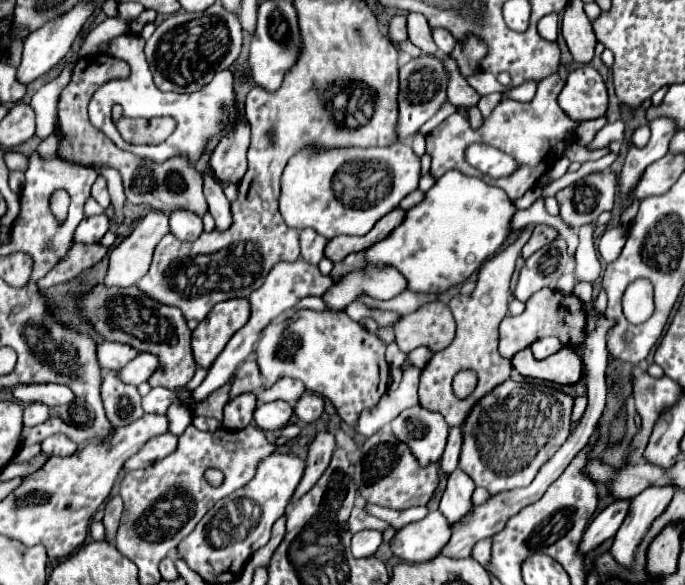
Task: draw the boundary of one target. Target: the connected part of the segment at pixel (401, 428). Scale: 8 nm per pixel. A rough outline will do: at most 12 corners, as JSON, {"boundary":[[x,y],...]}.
{"boundary":[[412,406],[390,424],[422,466],[442,458],[448,424]]}

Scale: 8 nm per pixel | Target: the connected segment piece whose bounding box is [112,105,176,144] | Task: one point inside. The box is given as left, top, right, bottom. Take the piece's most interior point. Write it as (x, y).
(156, 129)

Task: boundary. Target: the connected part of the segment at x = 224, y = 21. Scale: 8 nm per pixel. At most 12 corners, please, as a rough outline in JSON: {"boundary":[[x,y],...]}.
{"boundary":[[220,2],[166,18],[146,42],[160,90],[196,92],[242,50]]}

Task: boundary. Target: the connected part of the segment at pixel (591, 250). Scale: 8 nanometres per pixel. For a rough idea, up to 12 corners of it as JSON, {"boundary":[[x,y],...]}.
{"boundary":[[594,226],[582,228],[576,250],[576,280],[594,282],[602,264],[592,238]]}

